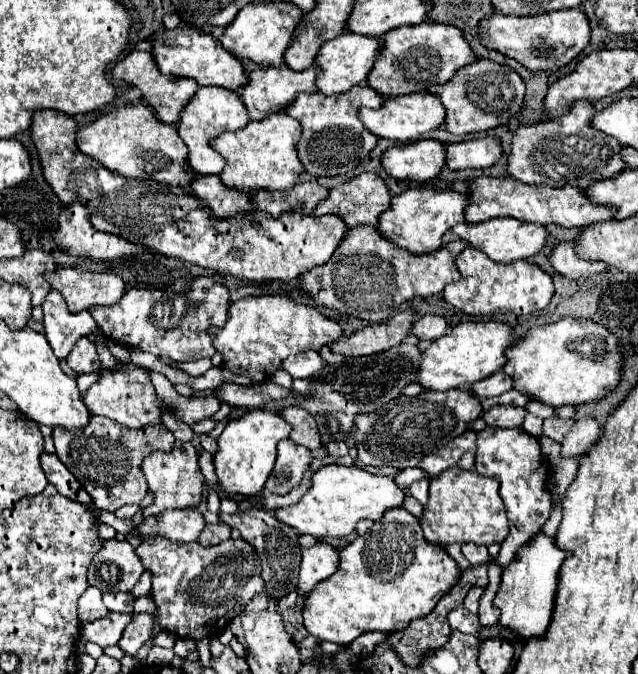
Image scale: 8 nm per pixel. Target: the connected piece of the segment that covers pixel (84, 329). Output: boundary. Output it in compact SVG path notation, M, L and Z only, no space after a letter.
M50 291L46 301L42 303L44 309L44 335L50 341L50 347L54 349L56 357L62 361L66 359L68 351L72 349L72 343L76 343L80 337L96 329L96 321L92 321L92 315L88 311L80 313L68 313L64 299L60 299L58 293Z

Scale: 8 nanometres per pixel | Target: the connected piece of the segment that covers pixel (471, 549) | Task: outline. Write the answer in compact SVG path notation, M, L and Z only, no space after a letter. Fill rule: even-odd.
M466 543L462 547L462 555L470 561L470 565L480 565L480 563L484 563L484 561L490 559L486 547L484 545L474 545L474 543Z

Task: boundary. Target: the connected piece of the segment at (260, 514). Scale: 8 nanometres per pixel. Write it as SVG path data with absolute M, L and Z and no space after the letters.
M252 509L246 513L234 513L234 515L220 515L220 517L230 527L236 527L242 539L254 547L262 567L260 577L264 577L264 593L276 601L292 593L292 589L296 589L298 585L300 553L302 553L302 547L298 543L298 533L294 529L288 529L288 525L280 525L280 521L272 517L272 513L262 509Z

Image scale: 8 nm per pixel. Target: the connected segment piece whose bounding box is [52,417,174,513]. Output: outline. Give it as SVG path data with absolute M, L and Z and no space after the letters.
M92 417L88 427L80 429L64 429L64 427L54 427L52 431L54 447L58 459L68 467L68 471L80 481L80 485L86 489L86 493L92 497L92 503L100 509L106 511L116 511L122 505L128 503L140 503L146 493L148 493L148 483L142 473L142 461L148 453L152 451L168 451L174 445L174 435L164 427L164 425L144 425L142 429L128 429L122 427L120 423L108 419L108 417Z

